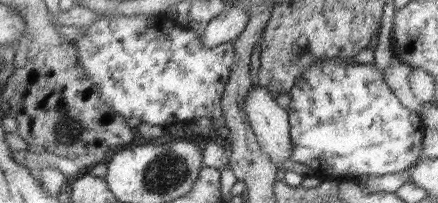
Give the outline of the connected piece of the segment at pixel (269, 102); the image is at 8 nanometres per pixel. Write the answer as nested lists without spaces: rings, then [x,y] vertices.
[[[252,87],[245,98],[245,111],[261,149],[277,166],[291,160],[289,114],[264,87]]]

